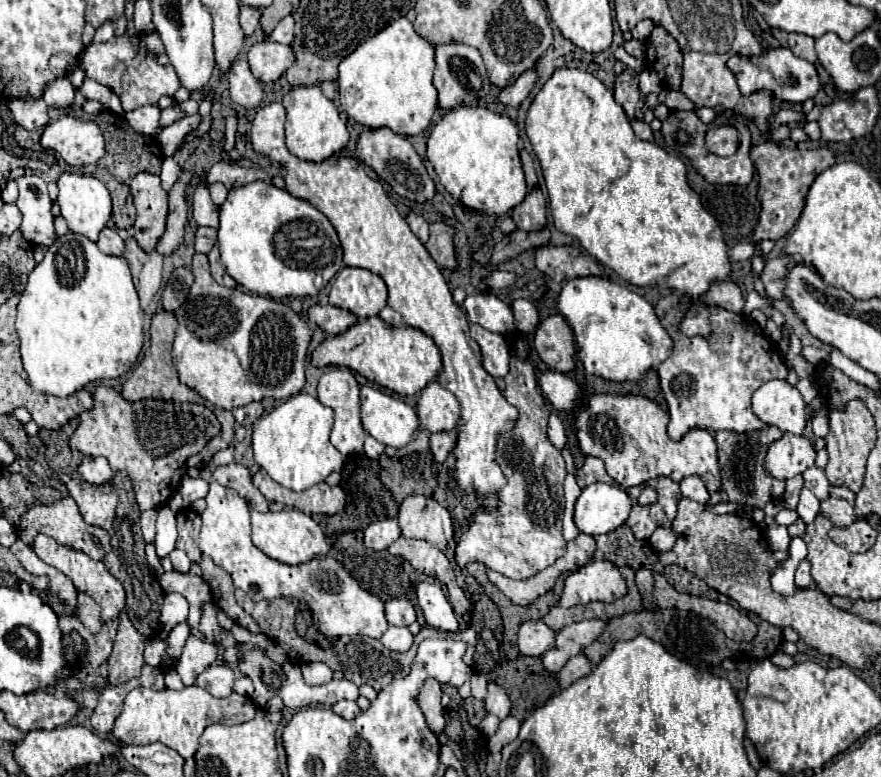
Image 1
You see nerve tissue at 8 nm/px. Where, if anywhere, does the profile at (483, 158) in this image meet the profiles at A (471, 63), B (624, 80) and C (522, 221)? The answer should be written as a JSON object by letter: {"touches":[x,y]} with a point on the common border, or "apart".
{"A":{"touches":[458,106]},"B":"apart","C":{"touches":[519,203]}}

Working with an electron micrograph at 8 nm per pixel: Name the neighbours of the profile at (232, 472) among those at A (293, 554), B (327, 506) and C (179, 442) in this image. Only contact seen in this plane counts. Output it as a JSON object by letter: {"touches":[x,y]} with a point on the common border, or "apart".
{"A":{"touches":[258,510]},"B":{"touches":[259,489]},"C":"apart"}

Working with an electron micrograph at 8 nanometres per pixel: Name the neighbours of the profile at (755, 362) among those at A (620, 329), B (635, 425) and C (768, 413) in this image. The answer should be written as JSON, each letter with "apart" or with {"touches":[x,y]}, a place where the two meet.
{"A":{"touches":[667,334]},"B":{"touches":[685,433]},"C":{"touches":[751,399]}}

